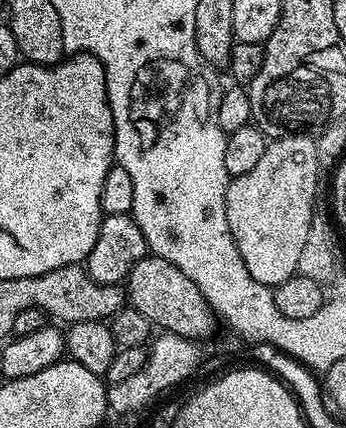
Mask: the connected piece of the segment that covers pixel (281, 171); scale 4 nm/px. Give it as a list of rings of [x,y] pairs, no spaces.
[[[308,132],[271,139],[266,152],[262,152],[257,167],[242,176],[232,178],[228,183],[226,220],[230,224],[234,244],[238,244],[238,252],[246,264],[246,272],[250,272],[250,276],[254,276],[254,280],[258,280],[258,284],[263,286],[274,288],[297,273],[298,260],[310,233],[312,214],[318,207],[316,189],[320,186],[319,175],[321,176],[322,169],[316,141],[317,139]]]

